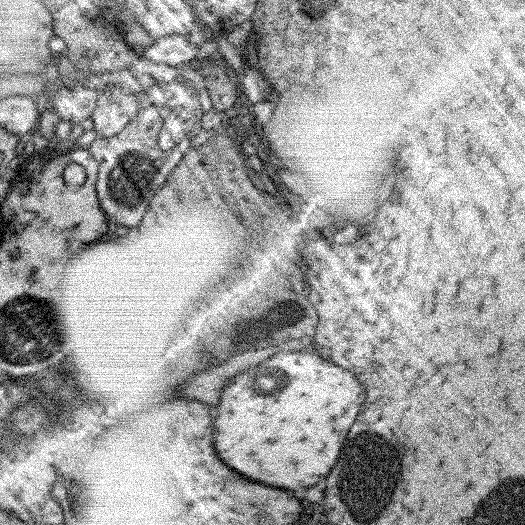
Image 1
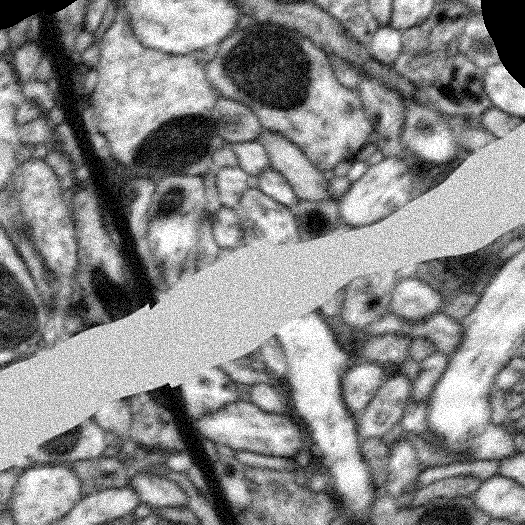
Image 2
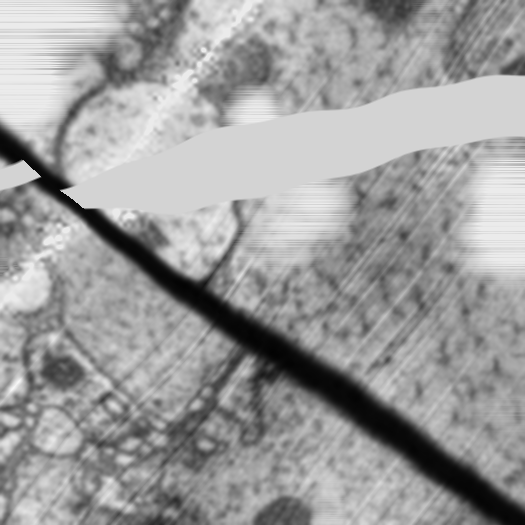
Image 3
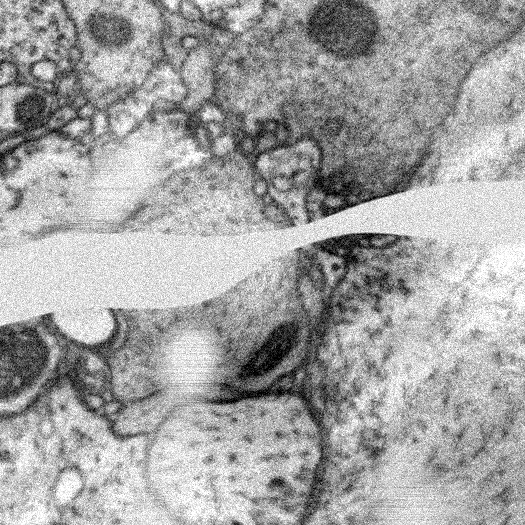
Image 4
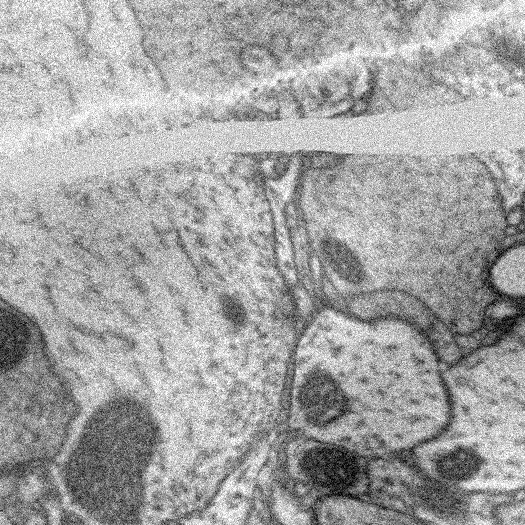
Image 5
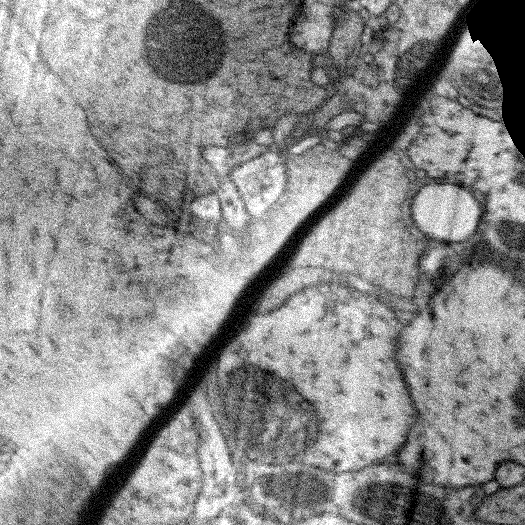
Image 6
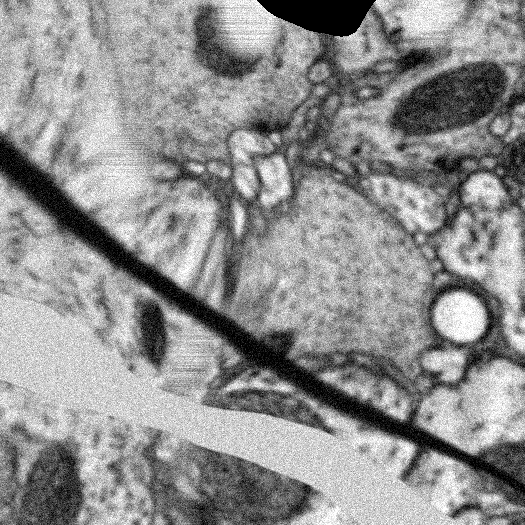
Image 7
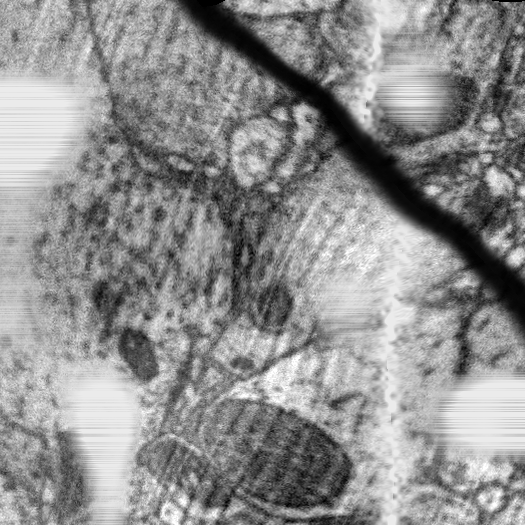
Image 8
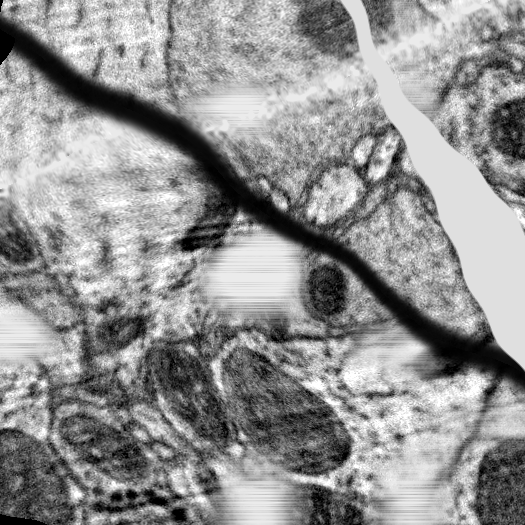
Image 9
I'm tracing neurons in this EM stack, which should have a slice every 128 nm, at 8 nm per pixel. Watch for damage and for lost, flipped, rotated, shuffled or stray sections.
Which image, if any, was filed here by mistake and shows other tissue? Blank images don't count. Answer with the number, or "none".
2

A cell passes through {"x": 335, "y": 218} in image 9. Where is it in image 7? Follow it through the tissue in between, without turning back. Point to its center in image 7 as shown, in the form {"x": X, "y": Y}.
{"x": 246, "y": 177}

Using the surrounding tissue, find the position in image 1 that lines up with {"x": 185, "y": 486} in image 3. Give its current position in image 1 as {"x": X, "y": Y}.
{"x": 245, "y": 60}

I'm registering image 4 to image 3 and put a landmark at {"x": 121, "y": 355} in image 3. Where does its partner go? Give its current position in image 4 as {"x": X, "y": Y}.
{"x": 181, "y": 218}

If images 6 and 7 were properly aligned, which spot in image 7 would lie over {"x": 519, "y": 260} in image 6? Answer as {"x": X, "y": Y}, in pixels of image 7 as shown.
{"x": 524, "y": 371}

